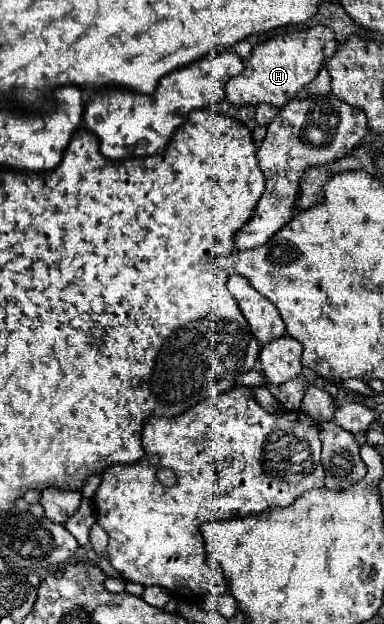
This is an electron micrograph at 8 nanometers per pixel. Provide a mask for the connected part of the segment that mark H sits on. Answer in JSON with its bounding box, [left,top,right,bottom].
[226,26,336,108]

